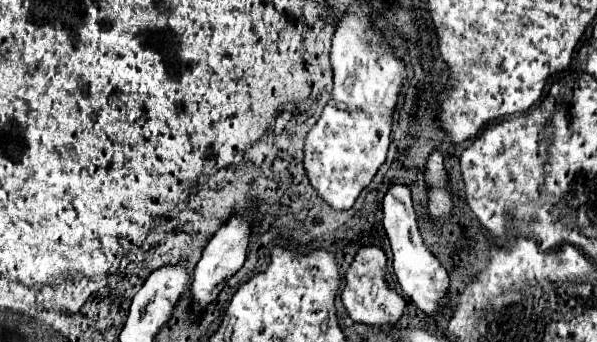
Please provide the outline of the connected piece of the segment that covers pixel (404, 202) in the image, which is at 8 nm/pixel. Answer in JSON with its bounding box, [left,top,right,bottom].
[383,184,449,316]

